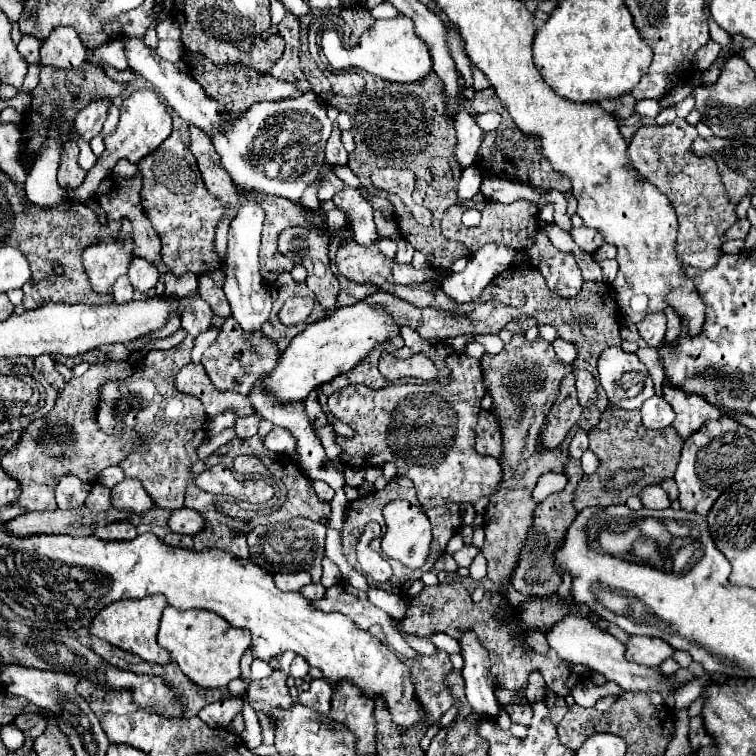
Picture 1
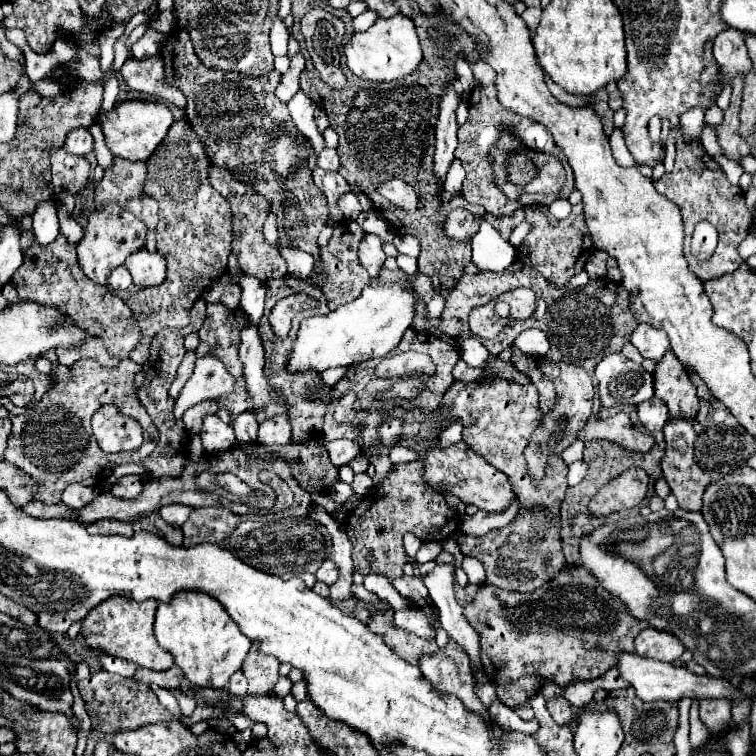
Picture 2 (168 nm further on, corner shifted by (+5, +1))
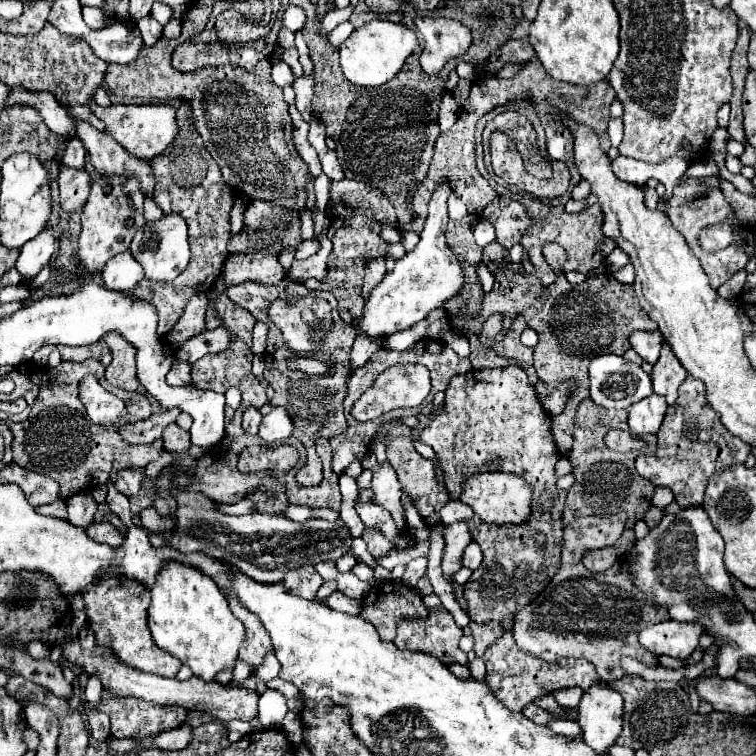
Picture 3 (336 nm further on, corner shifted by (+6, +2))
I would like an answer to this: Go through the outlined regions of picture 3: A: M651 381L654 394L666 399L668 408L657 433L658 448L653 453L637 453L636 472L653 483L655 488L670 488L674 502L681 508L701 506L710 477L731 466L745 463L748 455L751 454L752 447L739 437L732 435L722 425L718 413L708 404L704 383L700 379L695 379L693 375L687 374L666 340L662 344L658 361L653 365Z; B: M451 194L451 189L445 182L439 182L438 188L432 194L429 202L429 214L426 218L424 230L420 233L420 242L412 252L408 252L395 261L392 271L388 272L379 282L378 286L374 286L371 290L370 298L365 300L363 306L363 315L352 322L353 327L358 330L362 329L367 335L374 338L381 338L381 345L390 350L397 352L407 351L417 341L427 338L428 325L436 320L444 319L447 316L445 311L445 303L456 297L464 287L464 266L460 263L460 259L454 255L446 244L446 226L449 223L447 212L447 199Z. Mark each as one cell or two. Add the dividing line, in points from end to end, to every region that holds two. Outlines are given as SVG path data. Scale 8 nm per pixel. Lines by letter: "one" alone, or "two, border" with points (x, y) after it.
A: two, border (687, 374), (677, 388), (676, 399), (668, 405)
B: two, border (444, 308), (434, 308), (416, 323), (382, 339)

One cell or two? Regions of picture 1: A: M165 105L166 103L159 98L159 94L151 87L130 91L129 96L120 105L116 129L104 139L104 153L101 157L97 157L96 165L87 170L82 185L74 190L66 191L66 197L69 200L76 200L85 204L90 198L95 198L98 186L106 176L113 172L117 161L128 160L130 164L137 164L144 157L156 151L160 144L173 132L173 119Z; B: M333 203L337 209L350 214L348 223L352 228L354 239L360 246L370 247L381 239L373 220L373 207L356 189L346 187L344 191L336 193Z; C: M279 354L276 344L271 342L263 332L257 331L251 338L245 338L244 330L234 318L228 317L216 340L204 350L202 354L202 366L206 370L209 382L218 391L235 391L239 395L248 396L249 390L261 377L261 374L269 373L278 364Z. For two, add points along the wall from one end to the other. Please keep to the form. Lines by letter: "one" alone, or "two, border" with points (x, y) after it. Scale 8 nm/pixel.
A: one
B: one
C: one

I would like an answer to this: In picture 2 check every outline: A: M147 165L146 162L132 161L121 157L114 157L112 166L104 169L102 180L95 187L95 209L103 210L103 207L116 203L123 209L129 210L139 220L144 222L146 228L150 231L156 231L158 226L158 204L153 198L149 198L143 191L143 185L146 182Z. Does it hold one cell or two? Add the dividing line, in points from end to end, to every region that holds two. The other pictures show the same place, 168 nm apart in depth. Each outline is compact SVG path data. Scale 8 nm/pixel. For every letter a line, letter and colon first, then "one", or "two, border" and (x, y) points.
A: one

